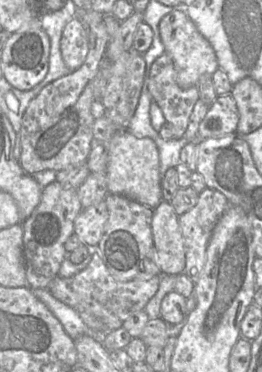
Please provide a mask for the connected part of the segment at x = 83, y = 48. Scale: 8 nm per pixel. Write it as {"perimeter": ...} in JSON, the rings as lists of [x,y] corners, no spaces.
{"perimeter":[[[74,17],[67,23],[60,48],[62,59],[71,72],[83,65],[89,52],[89,34],[80,19]]]}

